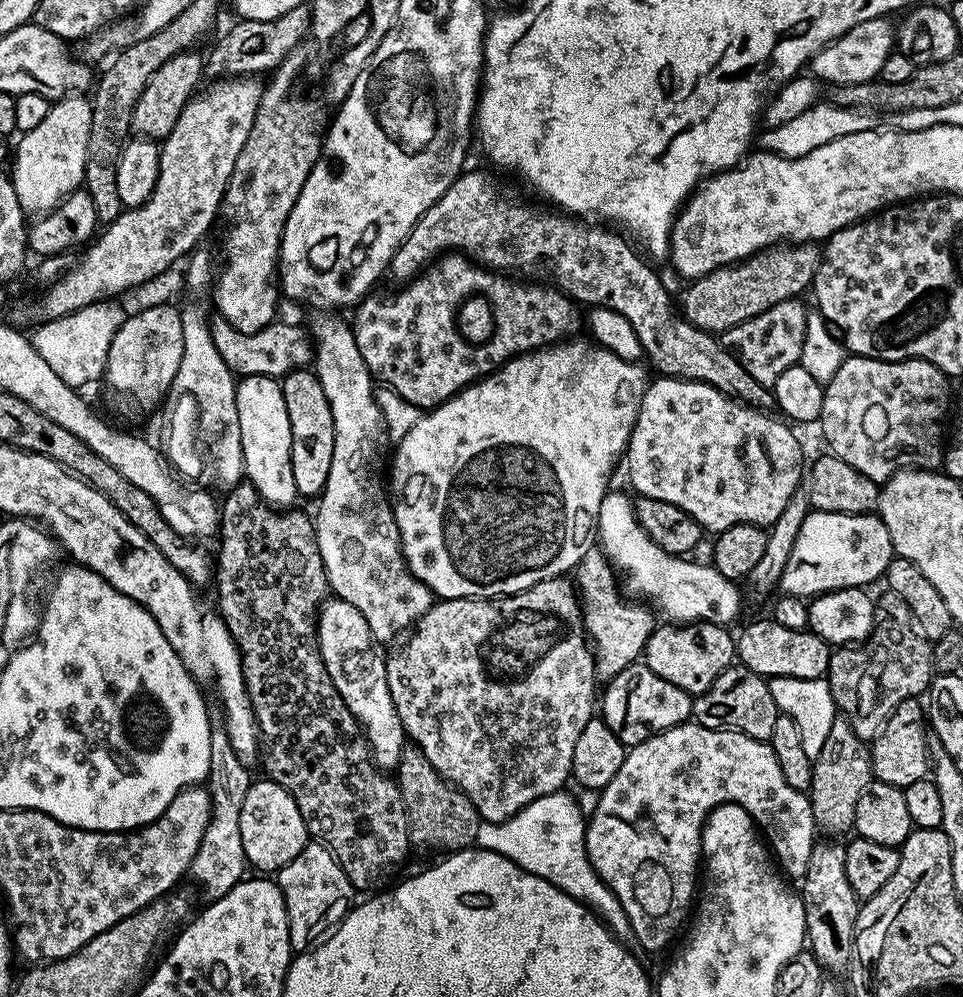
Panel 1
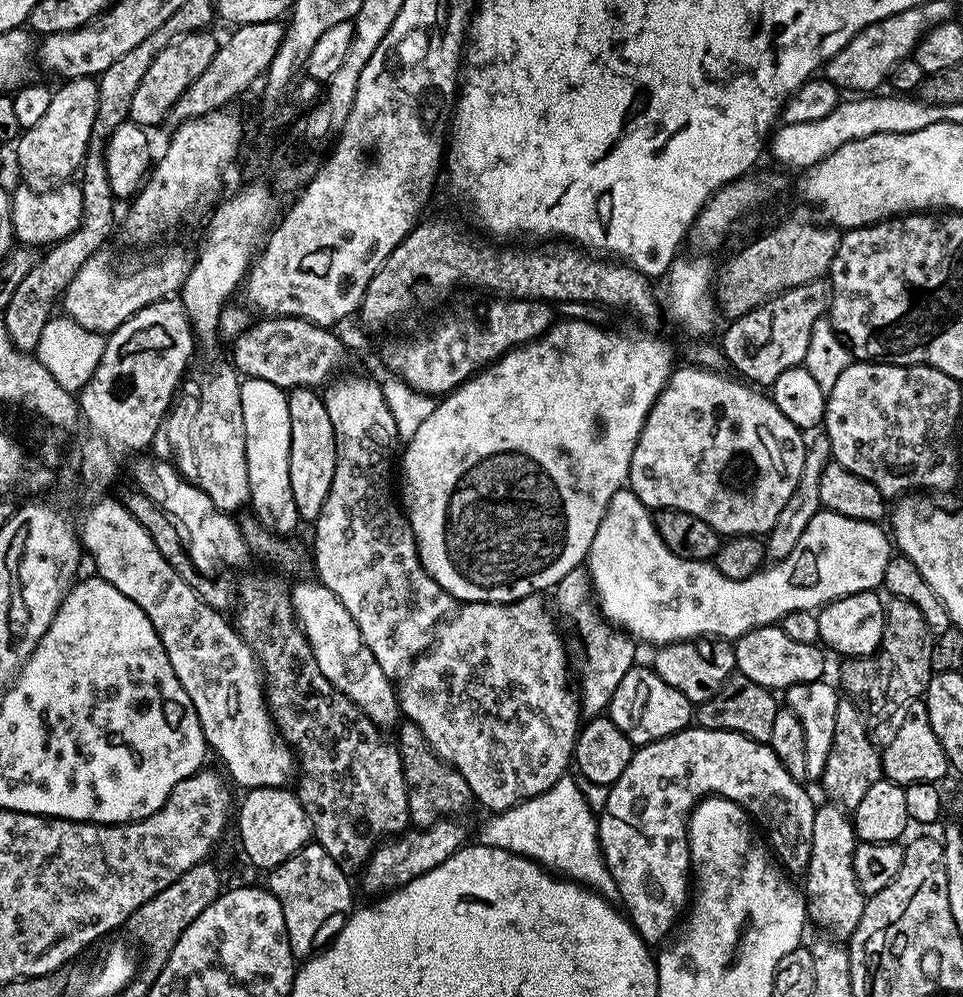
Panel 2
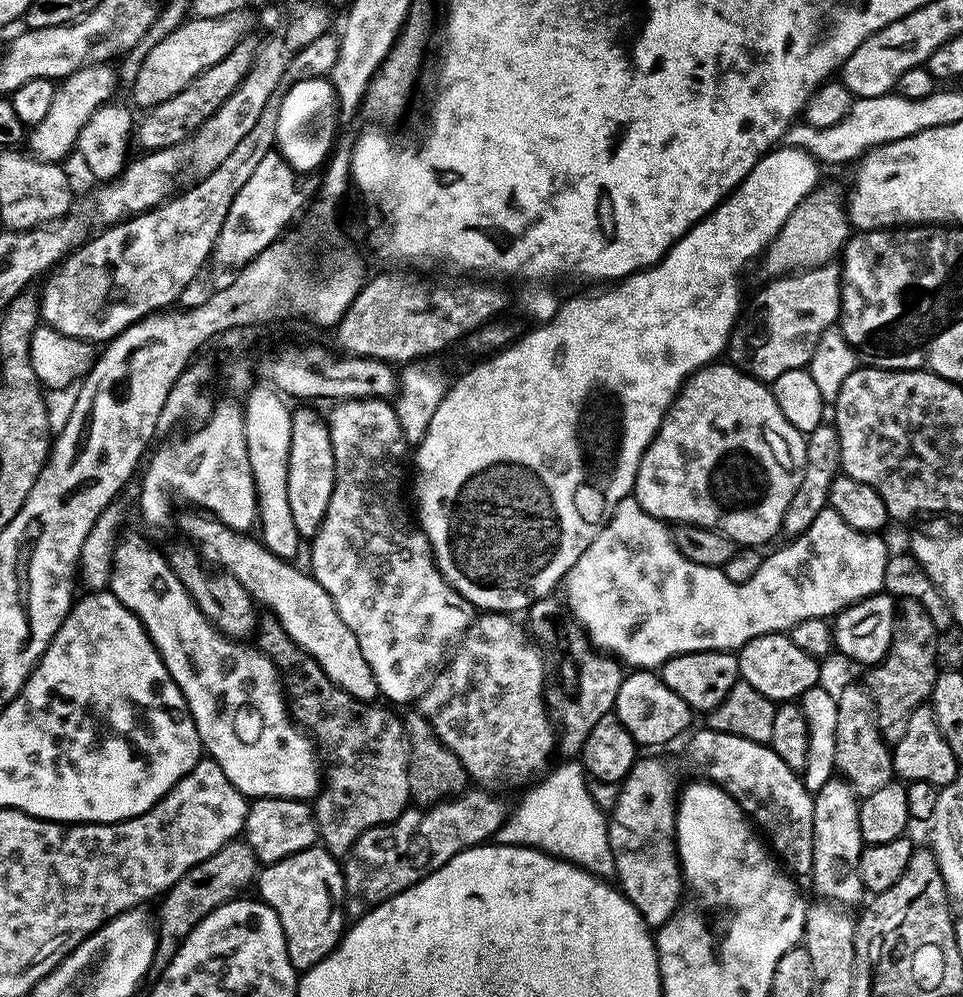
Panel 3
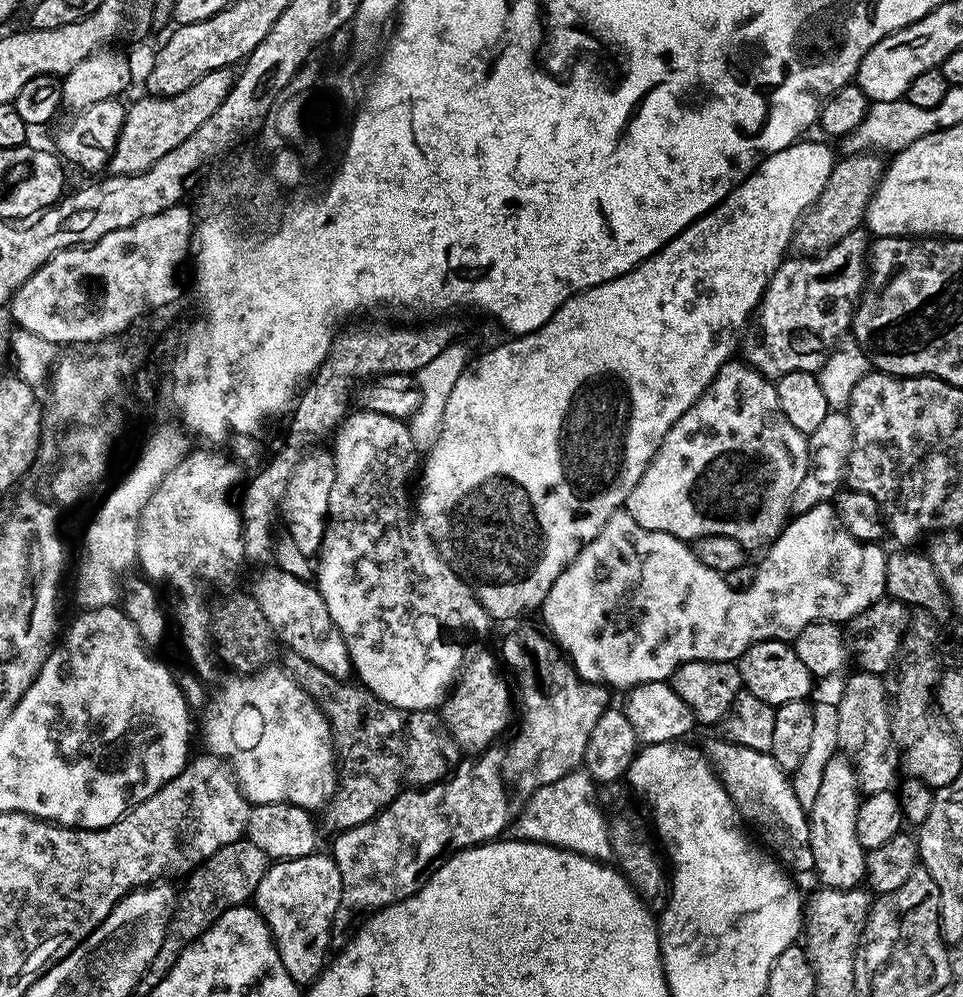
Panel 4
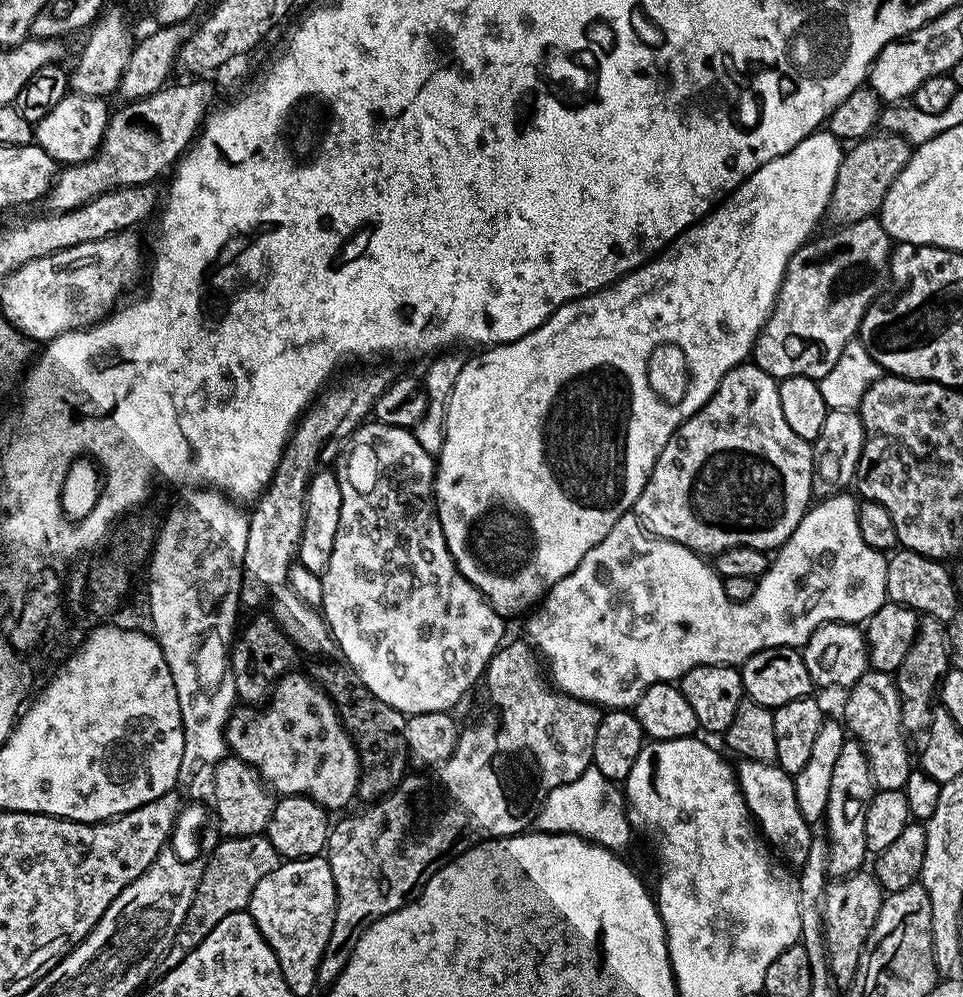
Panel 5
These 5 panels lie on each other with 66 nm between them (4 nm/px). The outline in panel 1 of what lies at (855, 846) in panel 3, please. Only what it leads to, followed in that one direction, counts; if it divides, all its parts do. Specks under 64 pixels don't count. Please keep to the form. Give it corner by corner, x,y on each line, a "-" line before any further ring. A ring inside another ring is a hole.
828,838
813,844
810,862
806,874
802,877
802,884
804,884
802,899
806,914
807,947
820,963
821,968
829,973
840,972
843,968
845,971
852,963
858,898
854,890
850,890
850,882
846,882
844,844
833,842

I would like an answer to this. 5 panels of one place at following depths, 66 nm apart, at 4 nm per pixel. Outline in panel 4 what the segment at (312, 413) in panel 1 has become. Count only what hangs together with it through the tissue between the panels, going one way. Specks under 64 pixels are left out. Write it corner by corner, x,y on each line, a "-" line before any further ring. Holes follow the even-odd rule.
327,447
325,449
319,448
304,453
304,457
300,459
300,464
296,468
296,474
292,478
292,485
289,486
286,497
287,535
292,536
296,546
309,558
315,557
319,553
324,535
328,532
330,517
334,512
334,493
336,490
336,463
332,453

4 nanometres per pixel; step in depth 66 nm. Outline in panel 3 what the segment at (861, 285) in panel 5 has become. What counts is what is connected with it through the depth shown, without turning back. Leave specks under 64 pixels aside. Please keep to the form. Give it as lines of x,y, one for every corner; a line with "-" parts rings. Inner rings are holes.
839,263
823,264
809,272
794,272
767,281
768,285
752,300
752,309
732,330
726,356
736,367
771,382
786,370
807,368
826,329
840,319
840,286
842,268

